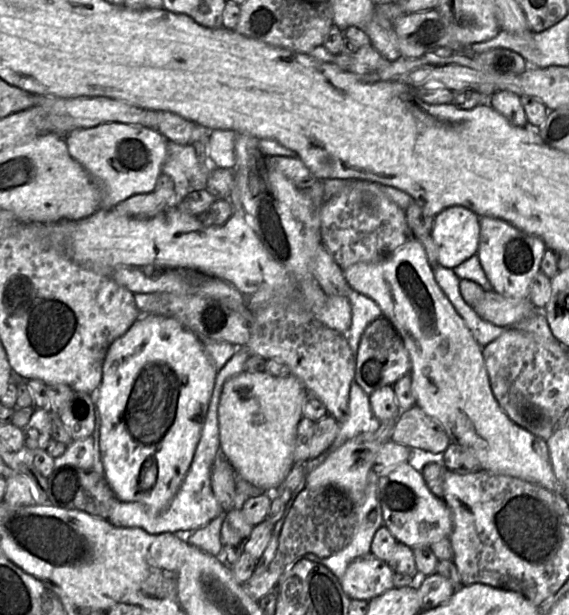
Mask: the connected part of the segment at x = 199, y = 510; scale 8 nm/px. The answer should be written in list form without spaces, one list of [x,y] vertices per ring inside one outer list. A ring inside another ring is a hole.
[[[245,346],[237,347],[234,355],[217,372],[212,396],[206,413],[205,422],[197,443],[195,453],[189,470],[175,496],[165,509],[159,512],[151,512],[143,504],[138,502],[123,502],[117,500],[111,510],[108,521],[116,527],[137,527],[149,534],[164,532],[176,533],[178,531],[195,531],[207,525],[223,512],[216,500],[211,486],[211,467],[215,456],[220,451],[218,406],[224,383],[231,377],[244,371],[244,363],[250,353]]]

